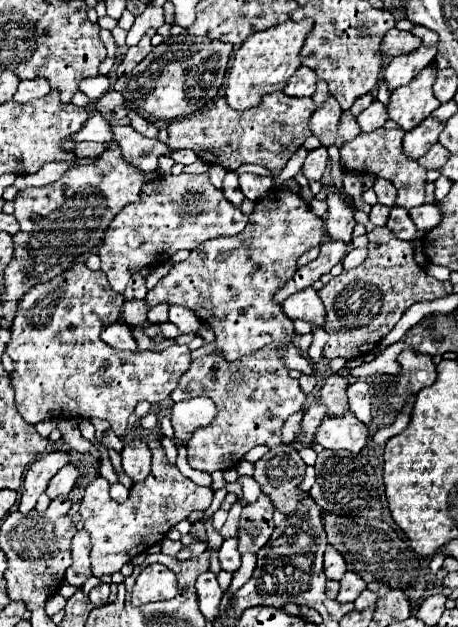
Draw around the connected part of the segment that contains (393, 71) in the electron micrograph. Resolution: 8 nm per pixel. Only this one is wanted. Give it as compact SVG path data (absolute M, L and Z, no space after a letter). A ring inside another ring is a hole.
M415 26L413 28L413 34L419 36L423 40L423 44L415 52L411 52L411 54L391 58L391 62L385 66L383 82L387 84L389 92L393 92L399 86L409 84L435 58L437 40L439 40L437 34L431 32L431 30L427 30L425 26Z

